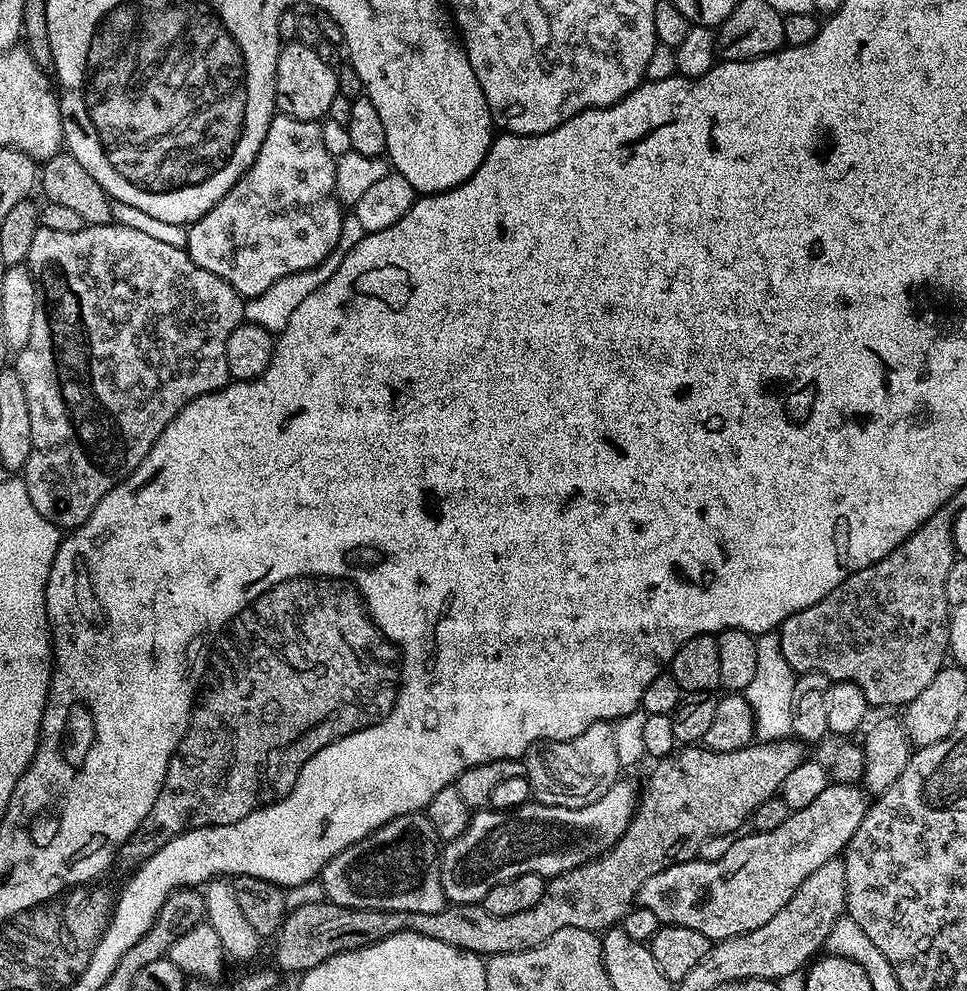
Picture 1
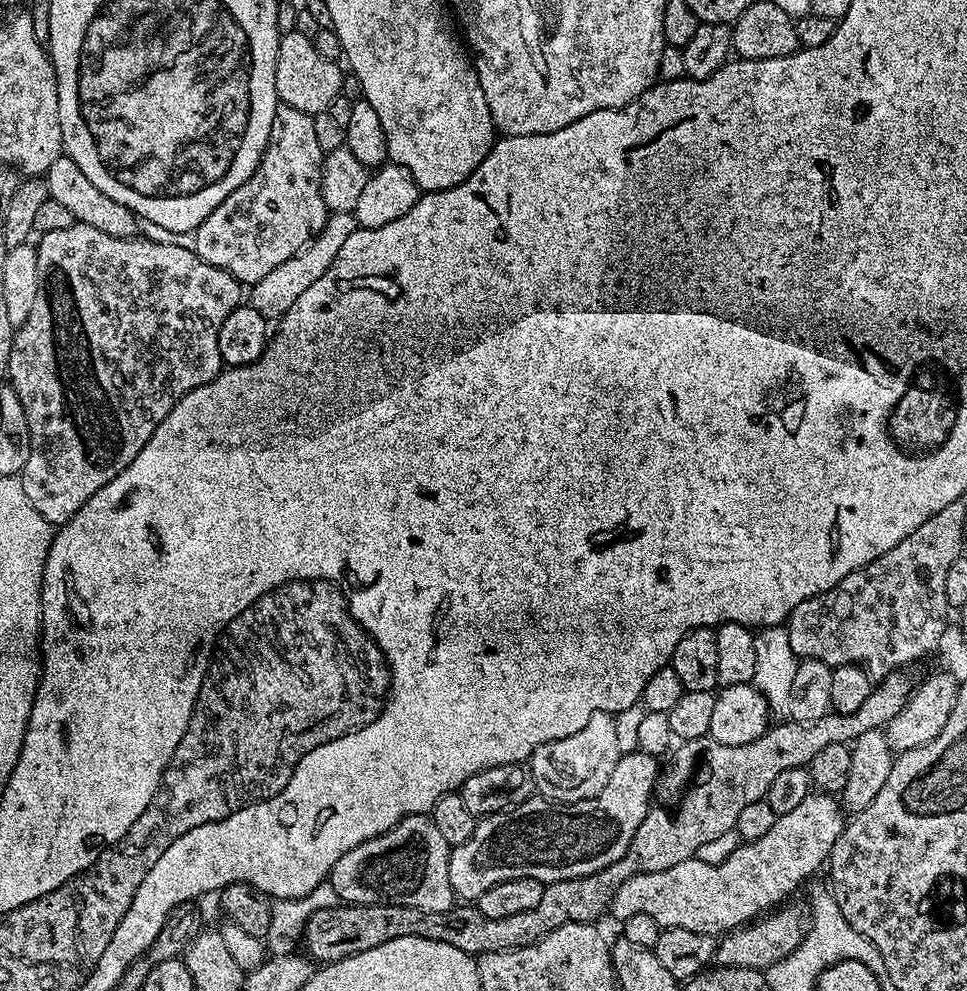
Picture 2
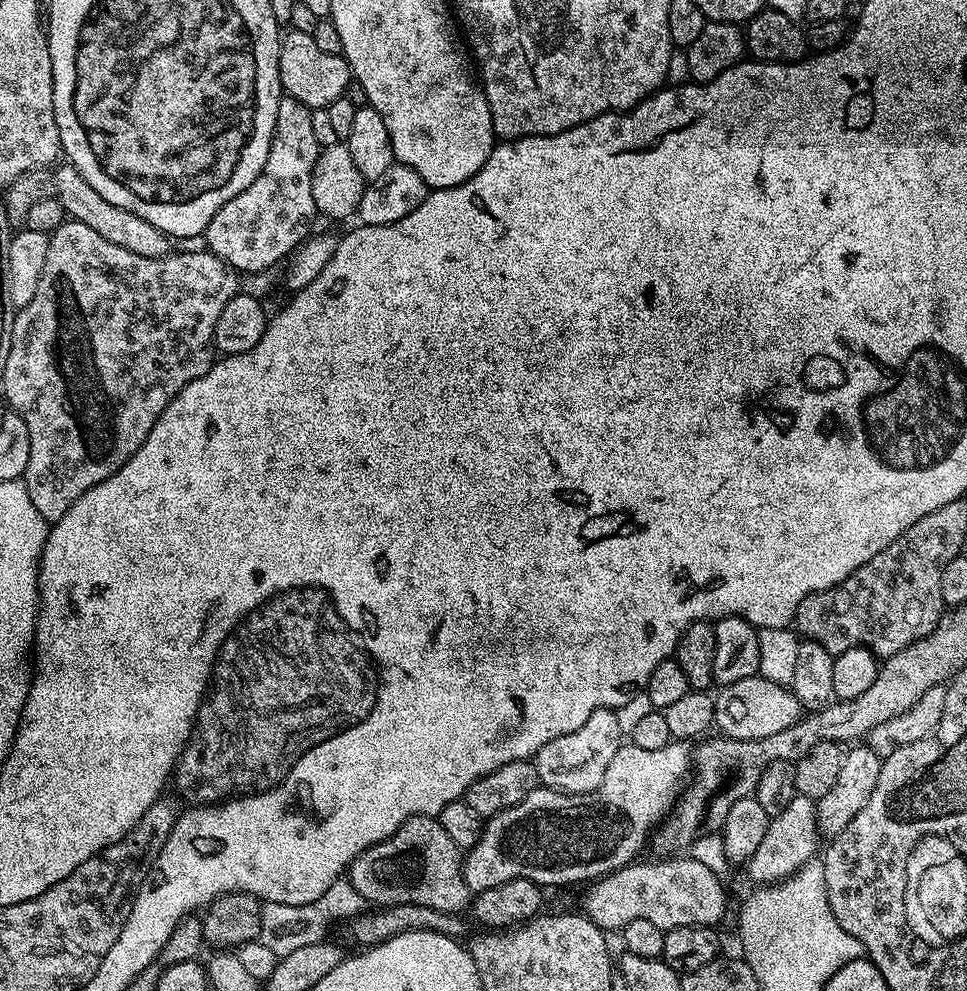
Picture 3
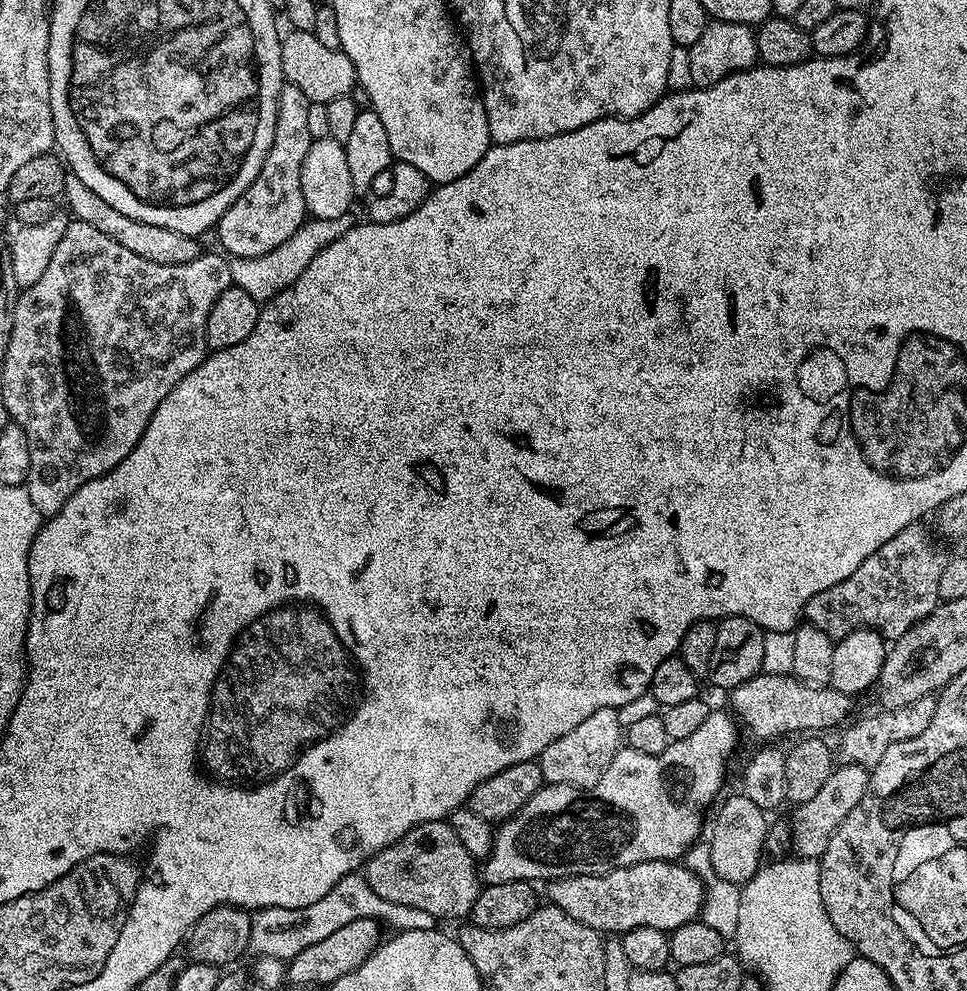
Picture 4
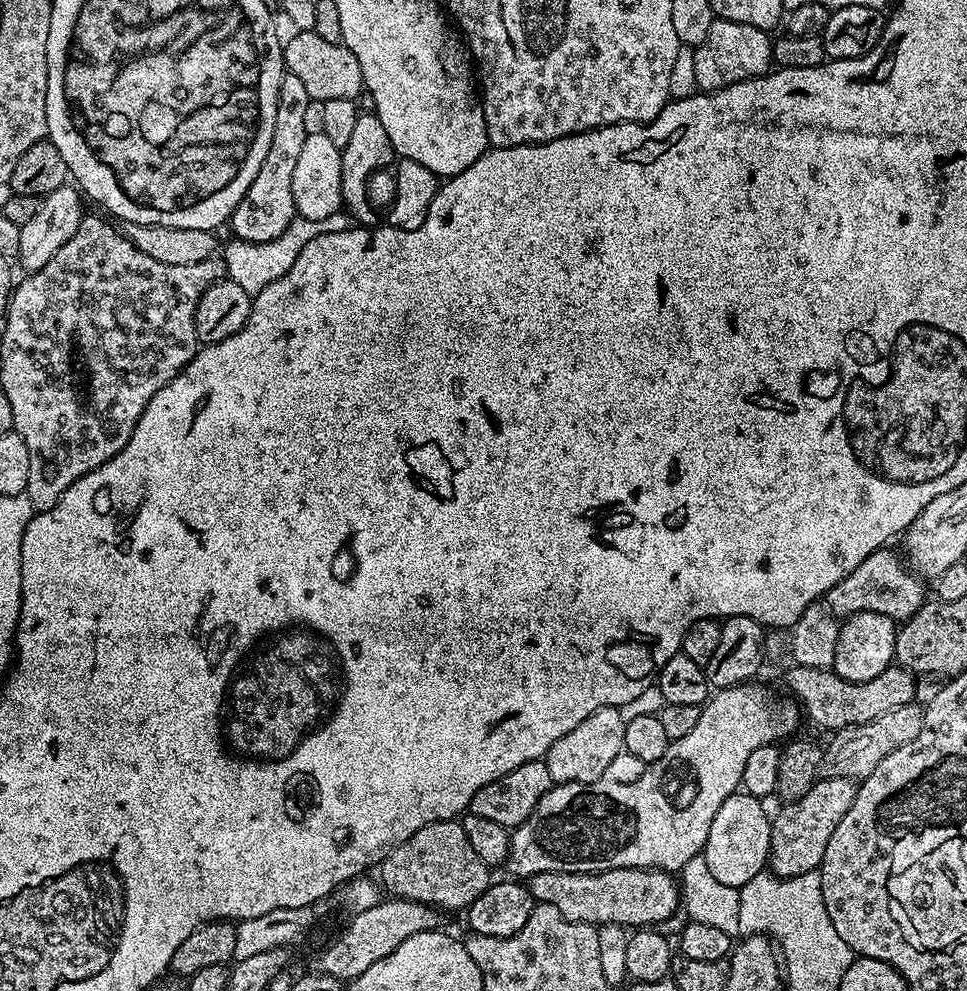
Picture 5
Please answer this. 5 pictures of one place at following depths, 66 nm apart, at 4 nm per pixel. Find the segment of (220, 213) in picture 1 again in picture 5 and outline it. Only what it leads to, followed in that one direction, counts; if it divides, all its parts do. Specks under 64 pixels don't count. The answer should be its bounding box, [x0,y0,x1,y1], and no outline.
[230,71,311,243]

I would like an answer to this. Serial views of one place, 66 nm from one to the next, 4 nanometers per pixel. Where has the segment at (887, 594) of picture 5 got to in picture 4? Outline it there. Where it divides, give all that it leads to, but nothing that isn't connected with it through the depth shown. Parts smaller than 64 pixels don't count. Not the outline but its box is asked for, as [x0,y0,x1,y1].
[803,522,946,642]

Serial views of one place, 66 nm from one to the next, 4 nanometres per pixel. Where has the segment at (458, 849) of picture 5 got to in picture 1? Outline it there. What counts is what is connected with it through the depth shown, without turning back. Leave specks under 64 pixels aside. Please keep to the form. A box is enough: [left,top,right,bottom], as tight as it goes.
[318,812,446,914]

